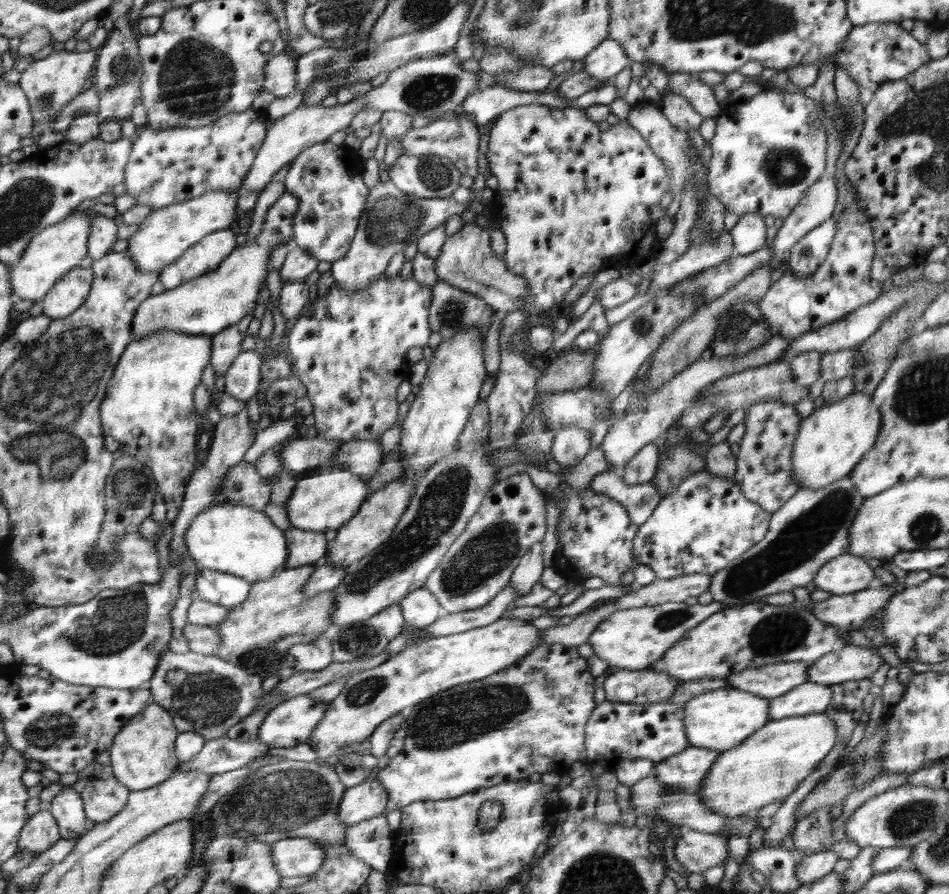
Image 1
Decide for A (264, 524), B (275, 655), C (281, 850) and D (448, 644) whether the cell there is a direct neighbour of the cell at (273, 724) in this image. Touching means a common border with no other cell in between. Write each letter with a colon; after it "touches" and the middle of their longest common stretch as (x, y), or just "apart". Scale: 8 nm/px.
A: apart
B: apart
C: apart
D: touches (317, 723)

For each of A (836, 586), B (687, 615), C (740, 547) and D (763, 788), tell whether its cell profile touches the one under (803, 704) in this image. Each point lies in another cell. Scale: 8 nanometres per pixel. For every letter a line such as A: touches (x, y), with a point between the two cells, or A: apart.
A: apart
B: apart
C: apart
D: touches (795, 715)

